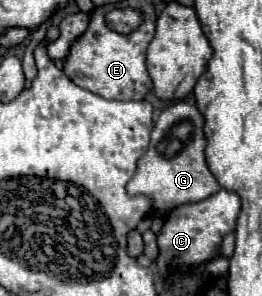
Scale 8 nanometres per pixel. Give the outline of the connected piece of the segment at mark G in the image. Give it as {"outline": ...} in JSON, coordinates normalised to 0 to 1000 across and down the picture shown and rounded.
{"outline":[[[676,345],[615,378],[599,419],[576,446],[576,486],[561,514],[523,547],[523,581],[485,622],[485,649],[500,662],[553,655],[584,669],[584,703],[630,716],[683,689],[760,682],[821,655],[844,628],[821,595],[798,581],[782,547],[782,459],[775,459],[782,399],[767,378],[721,345]]]}

